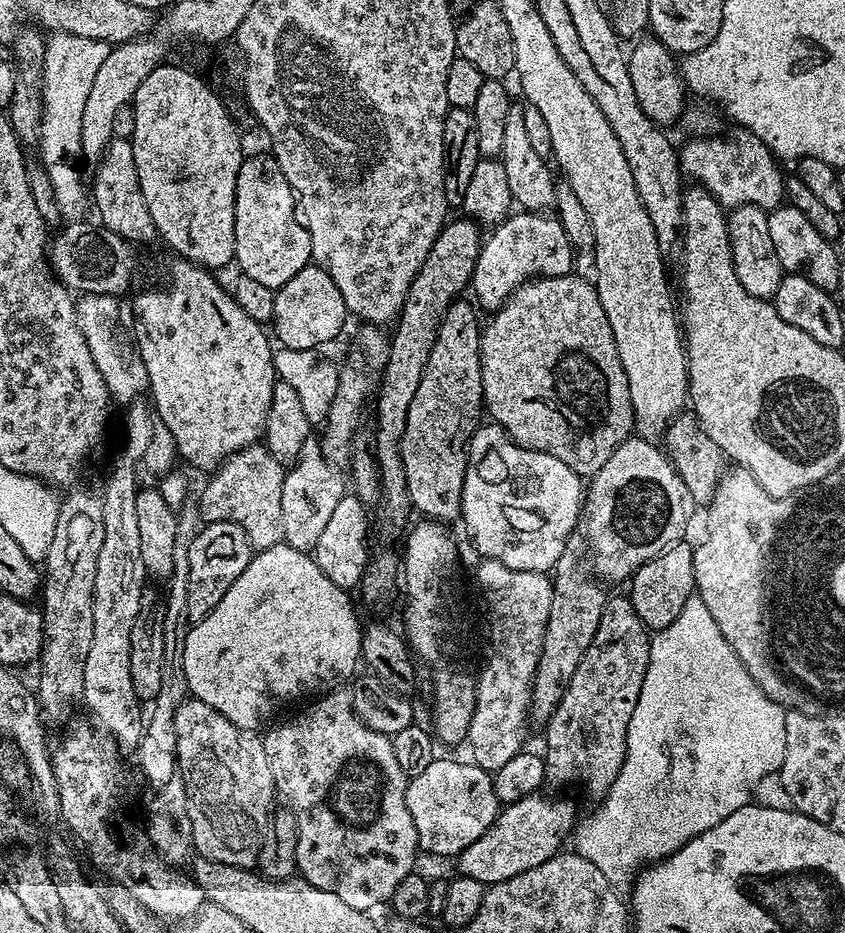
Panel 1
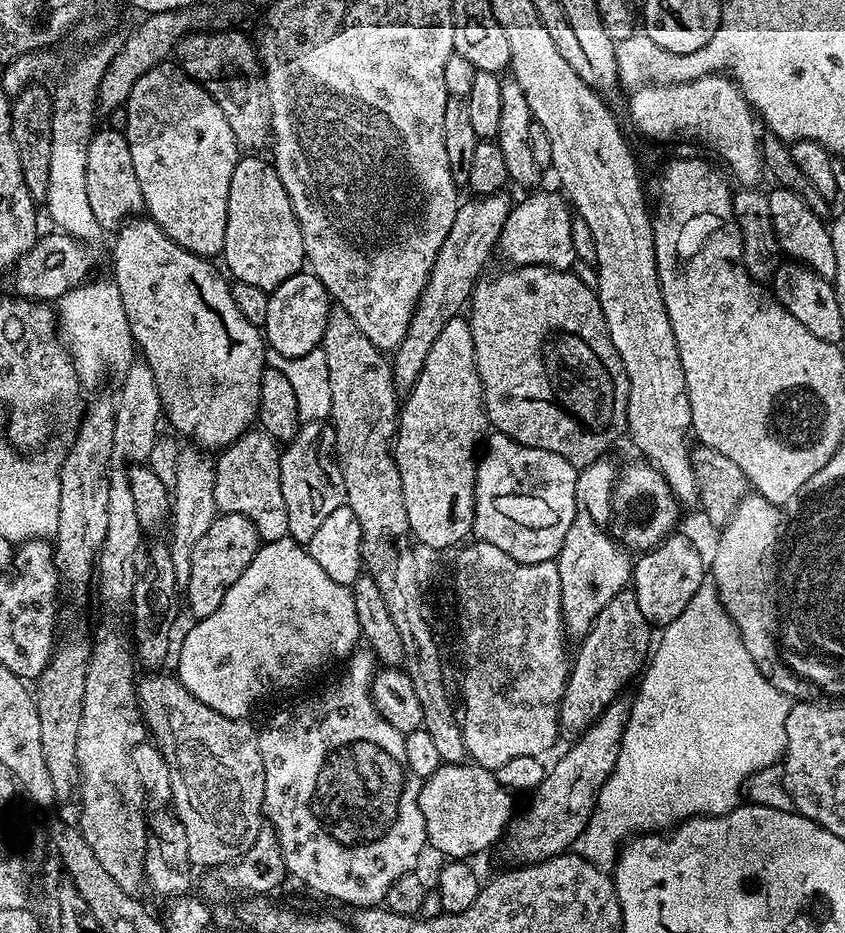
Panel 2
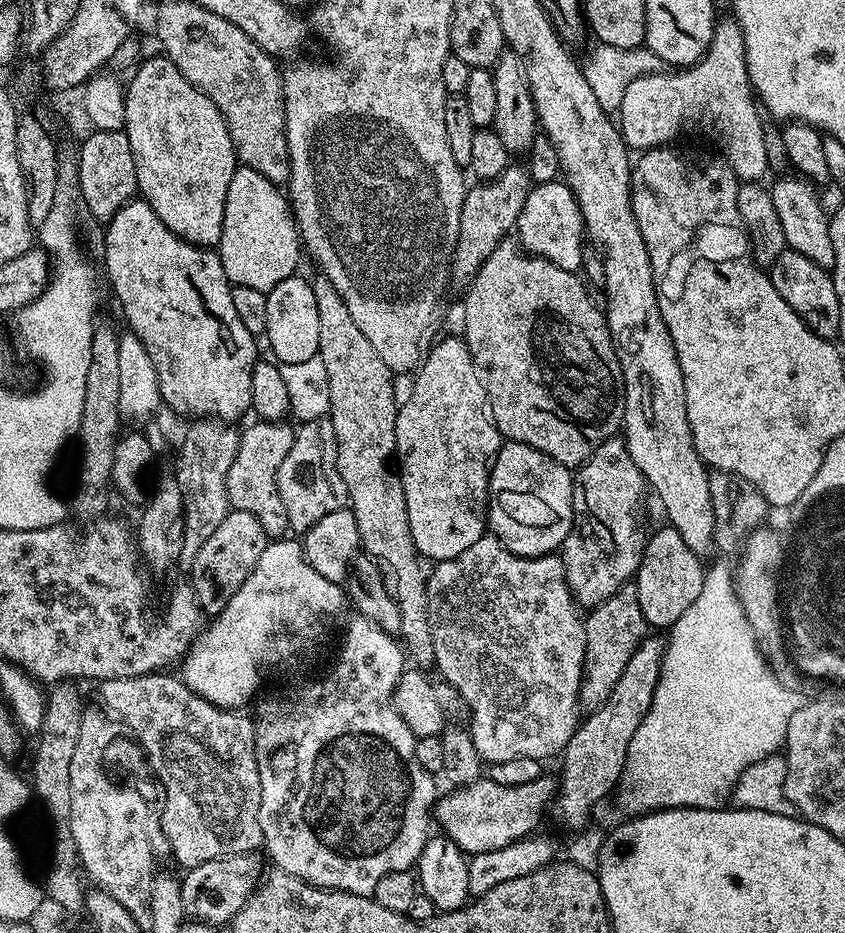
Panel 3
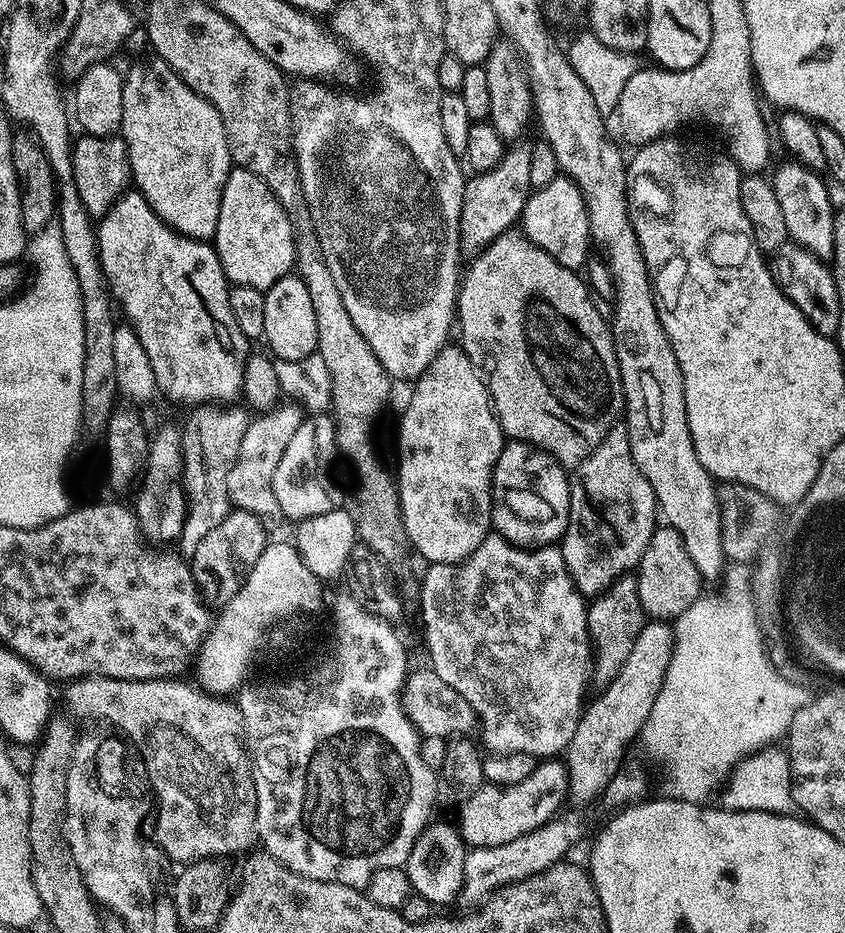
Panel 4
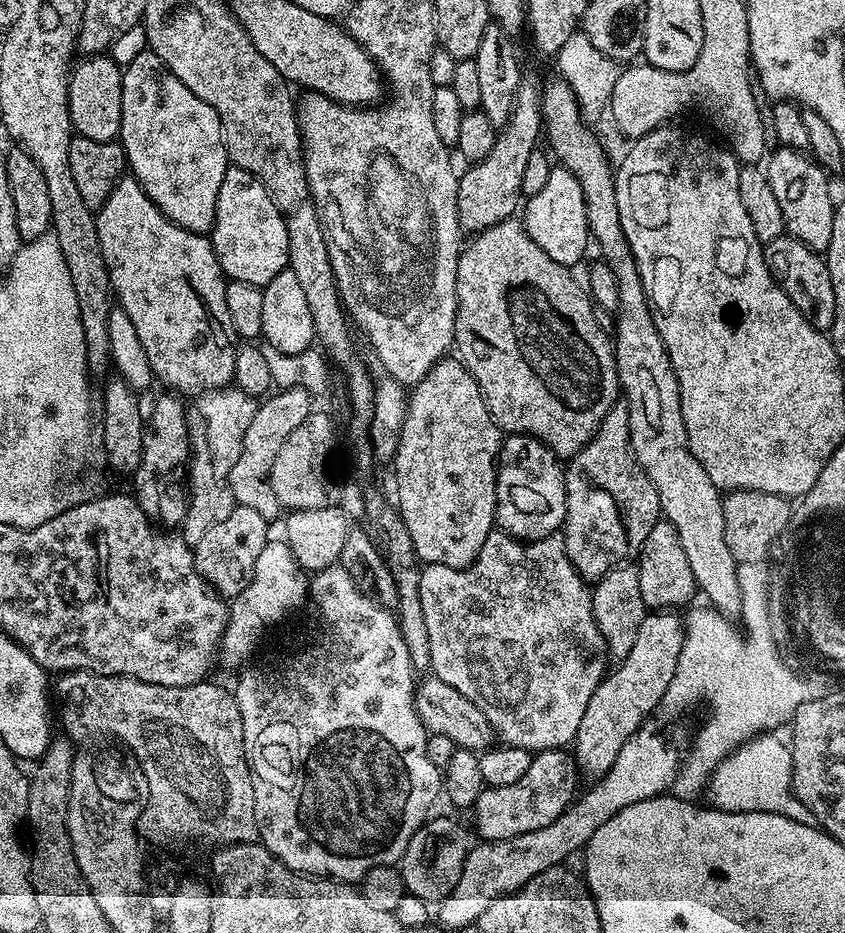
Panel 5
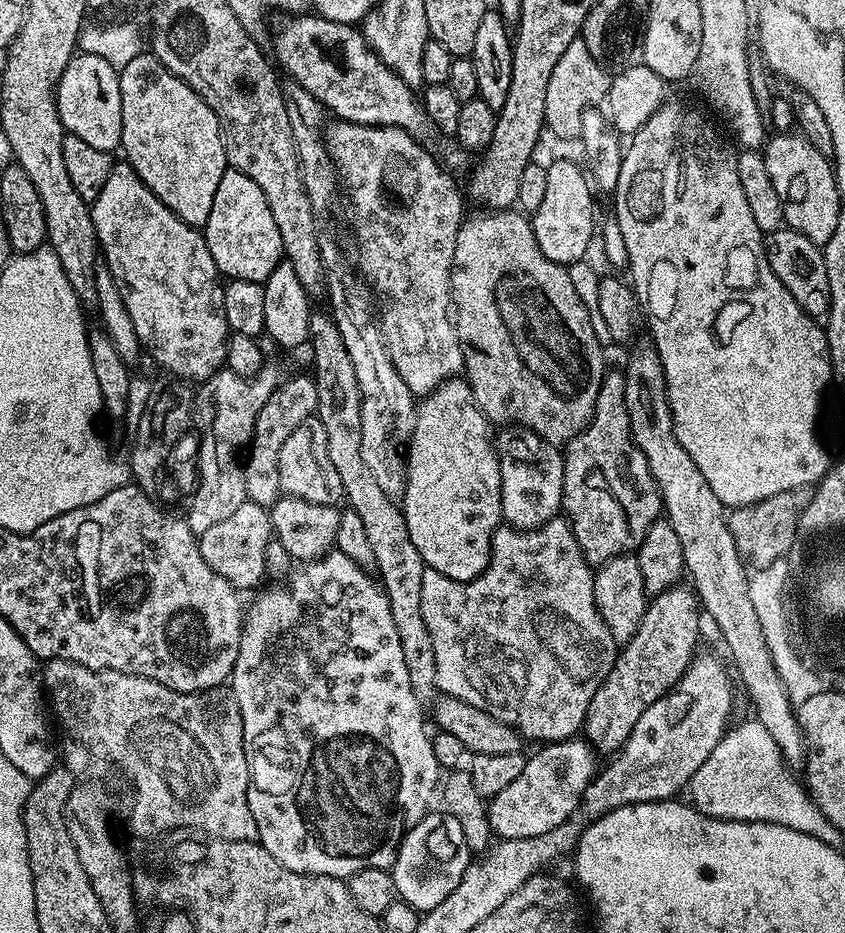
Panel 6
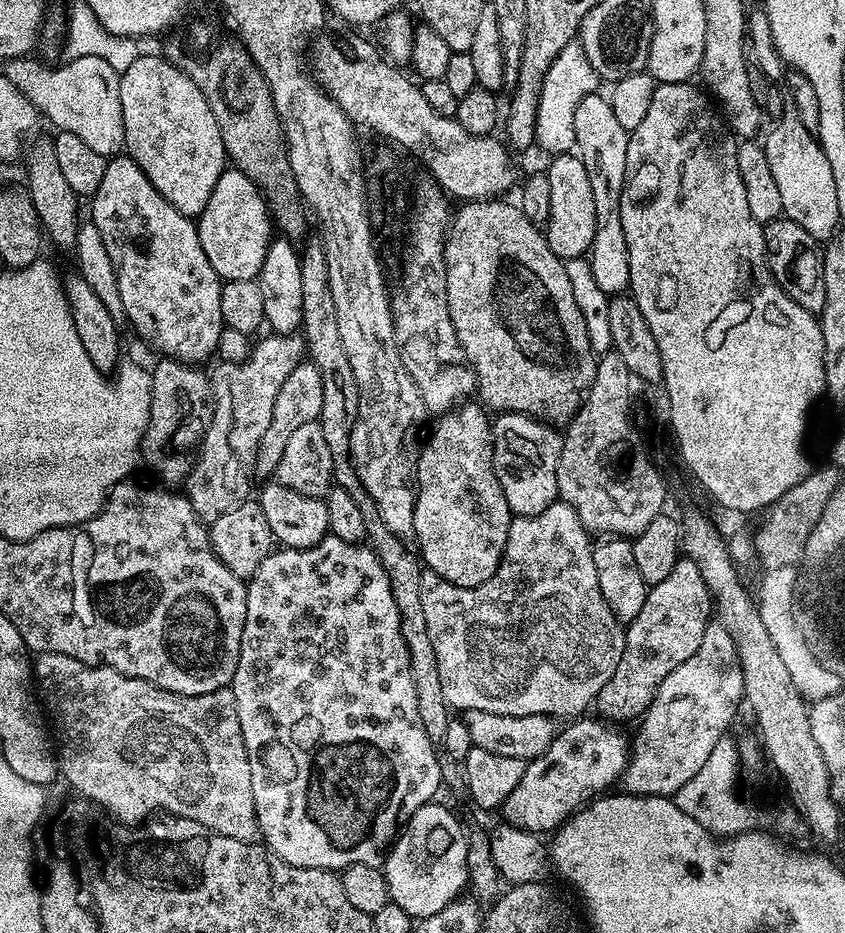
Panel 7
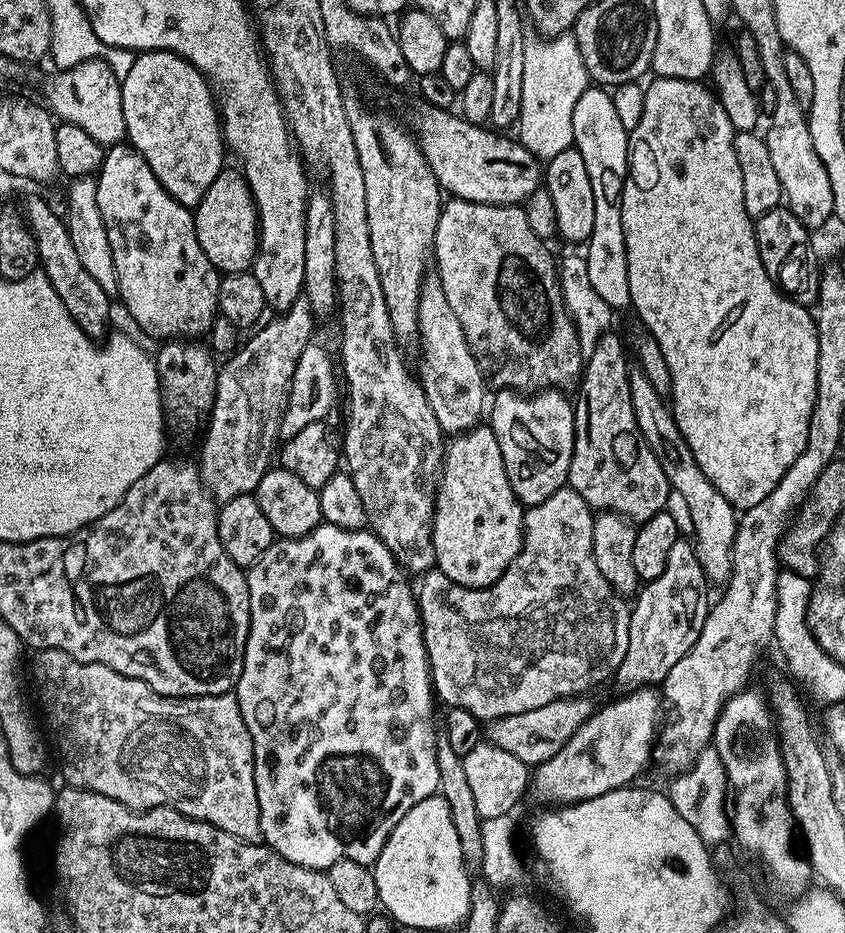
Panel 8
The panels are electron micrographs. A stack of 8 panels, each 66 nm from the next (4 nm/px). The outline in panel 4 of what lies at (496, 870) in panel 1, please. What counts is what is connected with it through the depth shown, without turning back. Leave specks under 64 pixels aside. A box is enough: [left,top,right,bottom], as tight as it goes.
[566,620,676,801]

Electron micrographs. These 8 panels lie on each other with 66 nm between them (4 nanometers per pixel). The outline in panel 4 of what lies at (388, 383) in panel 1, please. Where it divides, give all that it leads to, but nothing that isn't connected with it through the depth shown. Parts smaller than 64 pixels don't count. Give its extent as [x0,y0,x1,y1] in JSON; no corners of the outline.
[460,138,533,253]

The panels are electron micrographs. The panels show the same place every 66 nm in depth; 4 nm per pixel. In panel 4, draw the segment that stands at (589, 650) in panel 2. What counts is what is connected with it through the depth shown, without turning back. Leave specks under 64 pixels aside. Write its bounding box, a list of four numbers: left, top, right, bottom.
[588,575,645,682]

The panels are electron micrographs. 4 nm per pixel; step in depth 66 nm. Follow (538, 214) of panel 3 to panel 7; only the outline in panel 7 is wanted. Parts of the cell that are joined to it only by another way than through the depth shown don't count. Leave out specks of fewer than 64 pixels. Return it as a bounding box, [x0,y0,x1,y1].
[546,154,594,260]

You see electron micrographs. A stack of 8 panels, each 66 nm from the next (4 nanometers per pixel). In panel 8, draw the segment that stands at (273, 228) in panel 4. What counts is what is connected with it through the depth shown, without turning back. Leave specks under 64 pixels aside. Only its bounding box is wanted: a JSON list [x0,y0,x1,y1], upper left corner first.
[194,170,258,272]

